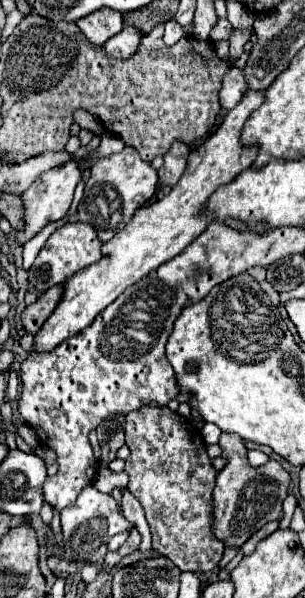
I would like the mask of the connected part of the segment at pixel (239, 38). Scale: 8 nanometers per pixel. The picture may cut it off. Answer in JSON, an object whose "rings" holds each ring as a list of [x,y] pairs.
{"rings":[[[234,30],[230,36],[230,58],[228,58],[228,66],[234,66],[234,62],[238,60],[238,56],[244,52],[244,44],[250,40],[252,30]]]}

